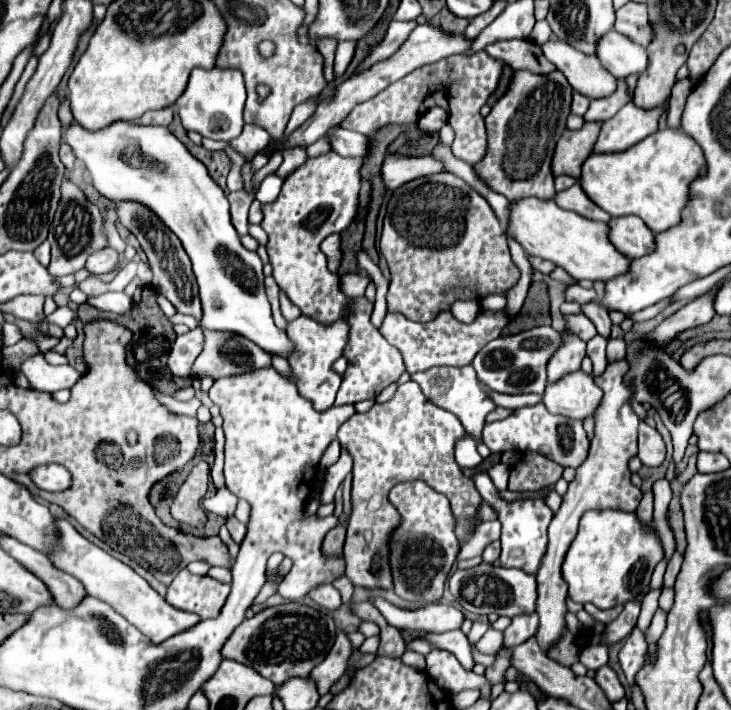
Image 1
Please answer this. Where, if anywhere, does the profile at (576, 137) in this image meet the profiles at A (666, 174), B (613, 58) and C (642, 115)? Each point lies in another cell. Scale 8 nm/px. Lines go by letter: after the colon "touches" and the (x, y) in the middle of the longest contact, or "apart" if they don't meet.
A: touches (582, 163)
B: apart
C: touches (597, 136)

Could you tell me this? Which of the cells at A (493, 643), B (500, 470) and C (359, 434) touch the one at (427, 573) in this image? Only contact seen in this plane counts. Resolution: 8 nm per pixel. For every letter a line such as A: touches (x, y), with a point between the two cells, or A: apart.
A: apart
B: apart
C: touches (399, 518)

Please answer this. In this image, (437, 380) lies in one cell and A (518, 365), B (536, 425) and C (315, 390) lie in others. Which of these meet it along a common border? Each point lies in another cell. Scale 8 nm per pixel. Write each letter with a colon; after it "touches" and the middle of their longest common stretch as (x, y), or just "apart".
A: touches (477, 376)
B: touches (481, 432)
C: apart

